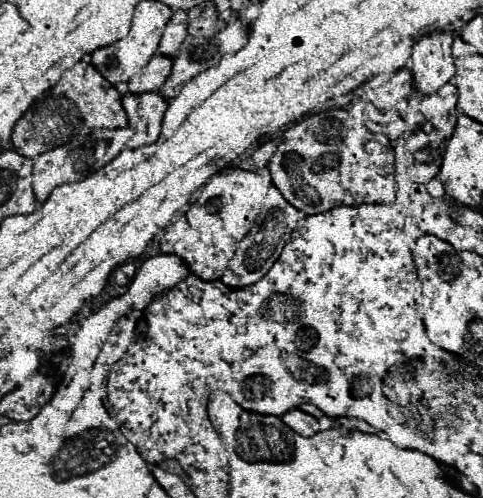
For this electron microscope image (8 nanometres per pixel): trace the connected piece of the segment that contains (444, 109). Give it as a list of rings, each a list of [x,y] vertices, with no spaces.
[[[445,83],[435,95],[425,95],[421,101],[423,117],[433,125],[441,139],[451,139],[457,127],[457,103],[459,91],[453,83]]]

